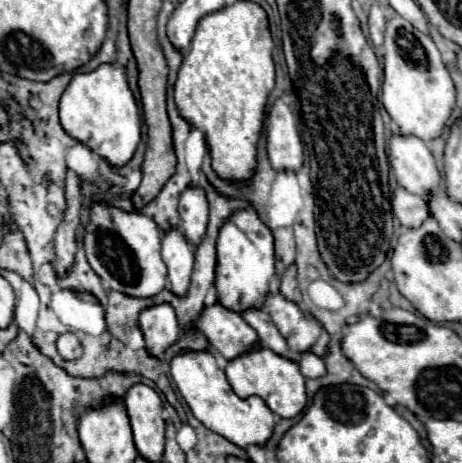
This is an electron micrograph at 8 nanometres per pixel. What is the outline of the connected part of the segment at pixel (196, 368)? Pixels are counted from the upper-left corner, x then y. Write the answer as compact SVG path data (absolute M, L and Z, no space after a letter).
M181 349L171 359L171 377L181 393L181 397L191 407L193 415L211 431L217 431L231 443L239 447L265 443L271 437L271 431L277 423L275 413L265 405L265 401L257 395L241 399L231 389L227 375L223 369L219 369L215 357L211 351L193 351L193 349Z

